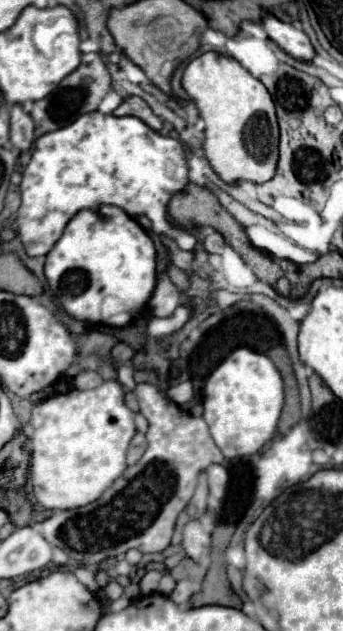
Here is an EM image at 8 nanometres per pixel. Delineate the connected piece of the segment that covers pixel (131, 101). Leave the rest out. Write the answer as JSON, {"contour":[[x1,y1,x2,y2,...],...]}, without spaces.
{"contour":[[136,95,124,99,124,101,118,105,118,109,114,111,114,115,118,115,118,117,122,117,122,115,134,115,134,117,142,119,142,121,144,121,148,127,152,127,154,131,160,131,160,127,162,127,162,119,156,117,156,115,152,113,152,109,146,105,146,101,142,101,142,99,136,97]]}

